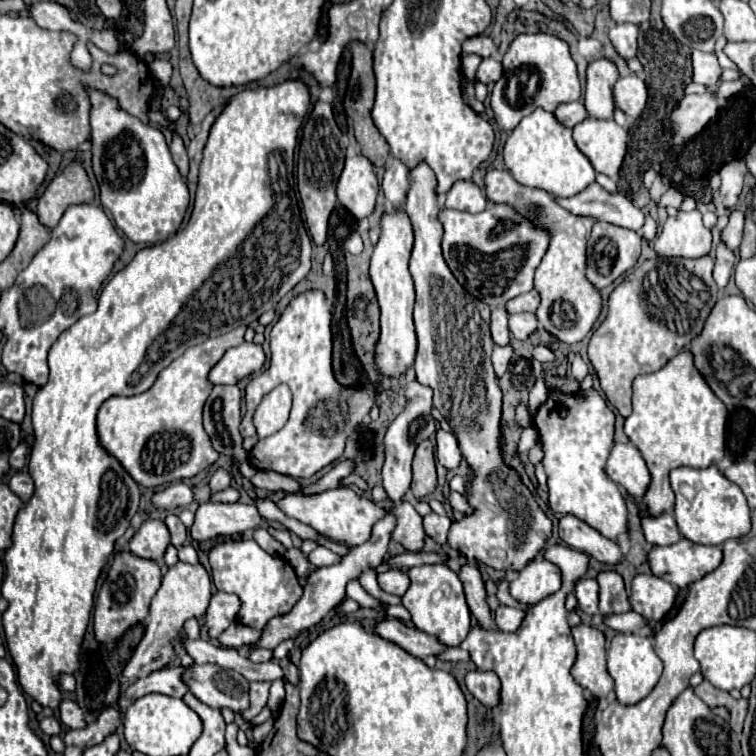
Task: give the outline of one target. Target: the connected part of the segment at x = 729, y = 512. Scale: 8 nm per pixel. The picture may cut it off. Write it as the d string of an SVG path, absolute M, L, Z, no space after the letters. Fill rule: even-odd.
M715 465L707 469L677 467L671 471L671 487L677 497L673 515L685 539L701 545L723 545L727 539L743 537L751 529L751 509L743 491Z

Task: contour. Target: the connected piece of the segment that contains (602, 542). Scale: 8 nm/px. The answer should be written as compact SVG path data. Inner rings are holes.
M563 515L559 519L559 537L569 547L581 549L609 567L621 563L623 559L623 553L615 541L603 537L599 531L591 529L585 521L577 519L575 515Z

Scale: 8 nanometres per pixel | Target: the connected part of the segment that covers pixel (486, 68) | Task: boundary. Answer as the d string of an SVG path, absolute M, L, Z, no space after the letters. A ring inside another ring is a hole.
M483 59L477 73L475 73L475 81L479 83L485 83L485 85L491 85L495 83L501 75L503 75L503 67L499 61L493 61L493 59Z

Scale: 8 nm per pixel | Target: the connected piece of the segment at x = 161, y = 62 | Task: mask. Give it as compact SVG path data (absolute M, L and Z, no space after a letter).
M155 59L149 67L151 67L153 75L157 77L157 81L159 81L163 87L167 87L167 85L169 85L169 77L171 77L171 63L169 63L167 59Z

